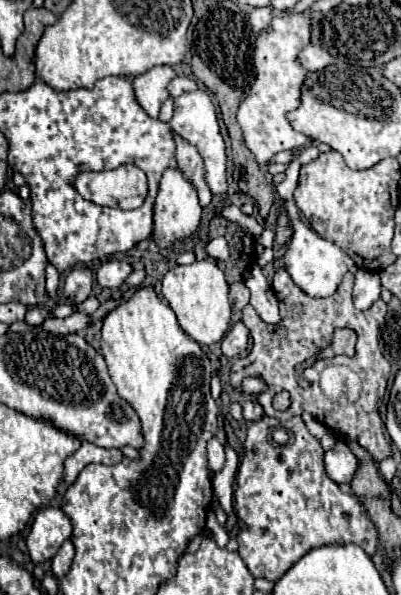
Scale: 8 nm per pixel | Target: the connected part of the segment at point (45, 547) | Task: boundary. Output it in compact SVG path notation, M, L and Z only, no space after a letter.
M43 508L37 512L31 532L27 536L27 548L35 564L51 560L59 546L71 536L71 522L61 508Z

